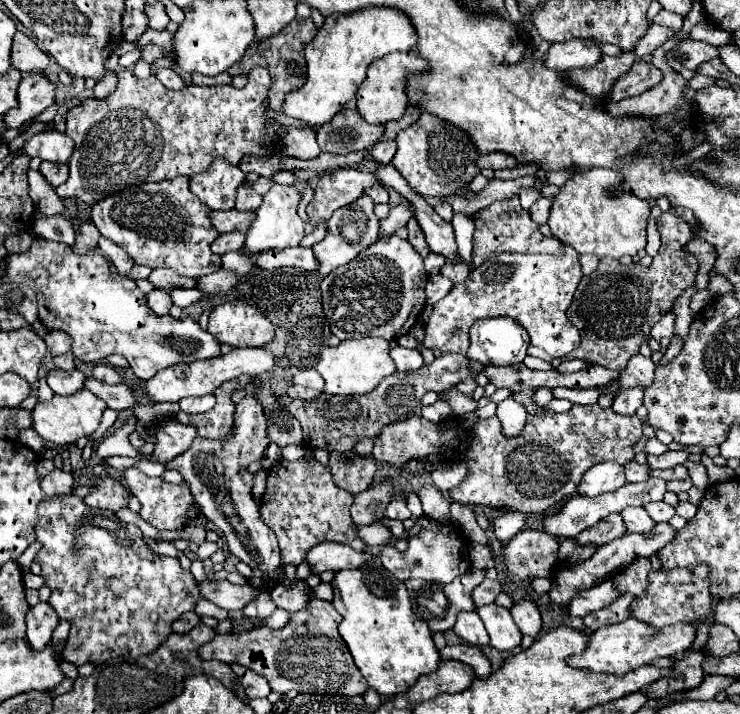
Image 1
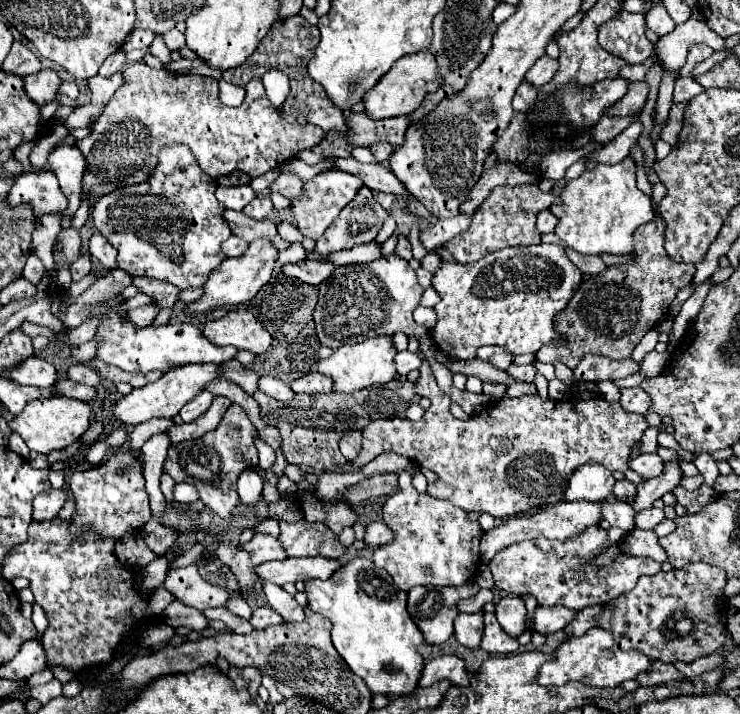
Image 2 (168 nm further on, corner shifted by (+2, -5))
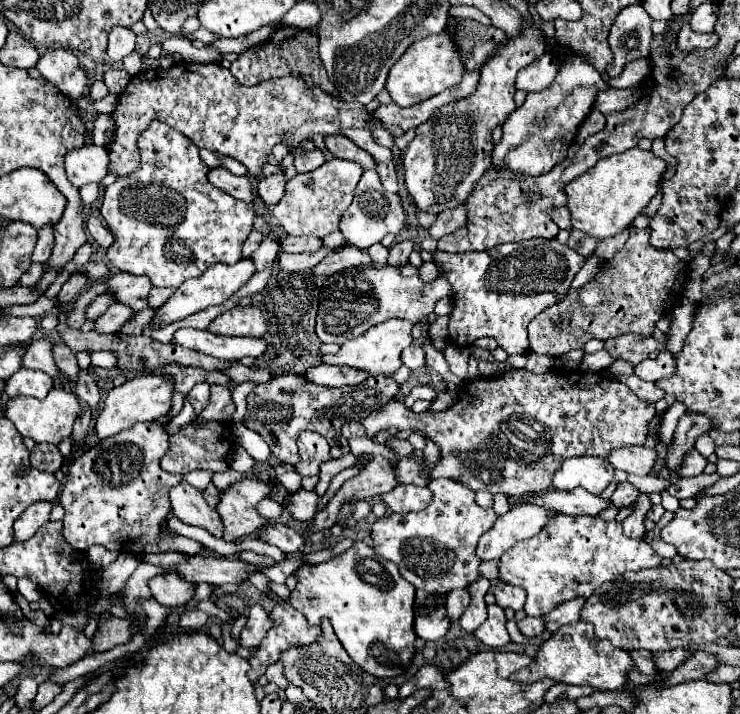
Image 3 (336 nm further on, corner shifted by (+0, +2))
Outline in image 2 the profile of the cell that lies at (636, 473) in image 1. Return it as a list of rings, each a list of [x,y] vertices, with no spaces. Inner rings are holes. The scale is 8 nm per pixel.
[[[622,480],[622,482],[614,484],[612,494],[616,498],[632,498],[632,496],[636,496],[636,486],[630,480]]]

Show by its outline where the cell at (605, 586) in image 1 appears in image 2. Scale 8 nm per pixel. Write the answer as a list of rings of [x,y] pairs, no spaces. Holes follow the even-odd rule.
[[[536,608],[534,614],[534,632],[540,632],[544,636],[562,630],[572,618],[576,616],[576,612],[568,610],[568,608]]]

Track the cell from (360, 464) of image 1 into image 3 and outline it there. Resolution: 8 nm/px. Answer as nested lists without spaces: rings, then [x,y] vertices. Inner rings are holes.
[[[404,457],[396,467],[396,479],[398,479],[398,483],[412,483],[418,487],[426,487],[428,479],[420,477],[422,469],[424,469],[424,465],[418,465],[410,457]]]

